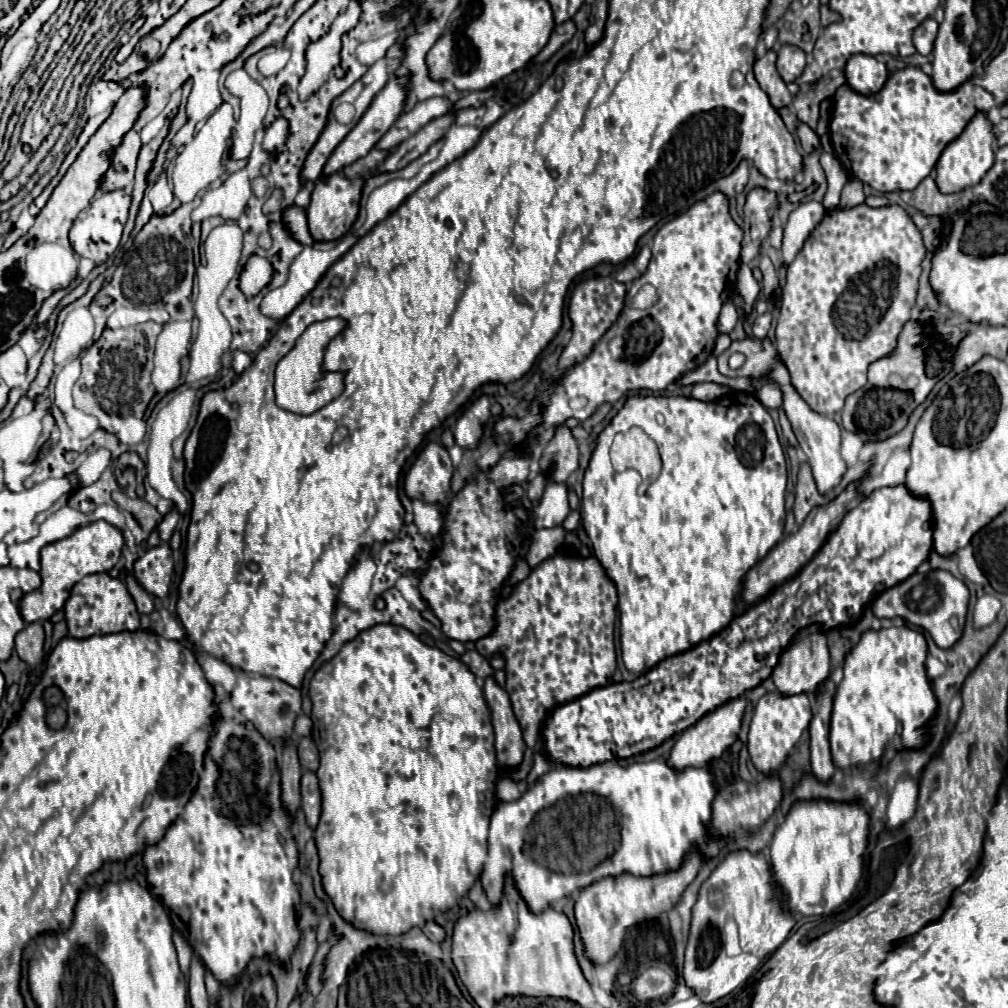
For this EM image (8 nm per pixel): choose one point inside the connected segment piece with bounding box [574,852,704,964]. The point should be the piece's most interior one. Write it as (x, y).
(604, 910)

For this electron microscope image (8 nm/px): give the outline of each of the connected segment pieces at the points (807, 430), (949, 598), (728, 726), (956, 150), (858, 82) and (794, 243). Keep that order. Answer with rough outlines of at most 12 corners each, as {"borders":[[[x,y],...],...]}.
{"borders":[[[778,362],[770,376],[784,392],[800,448],[818,492],[836,488],[846,472],[840,426],[798,396]],[[946,570],[916,572],[872,602],[940,648],[962,636],[968,588]],[[736,698],[686,728],[672,768],[702,768],[738,740],[746,700]],[[978,112],[936,162],[940,192],[978,184],[994,164],[990,122]],[[866,54],[844,66],[846,84],[864,96],[880,92],[888,68]],[[820,202],[800,204],[784,226],[784,264],[800,252],[820,224]]]}

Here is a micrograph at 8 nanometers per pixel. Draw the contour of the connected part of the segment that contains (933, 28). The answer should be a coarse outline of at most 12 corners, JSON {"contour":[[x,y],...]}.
{"contour":[[924,20],[912,32],[912,42],[920,54],[934,48],[938,22]]}

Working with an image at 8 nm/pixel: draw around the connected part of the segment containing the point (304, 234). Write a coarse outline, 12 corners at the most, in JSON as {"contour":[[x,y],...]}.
{"contour":[[292,204],[284,224],[304,246],[314,240],[306,226],[306,208]]}

